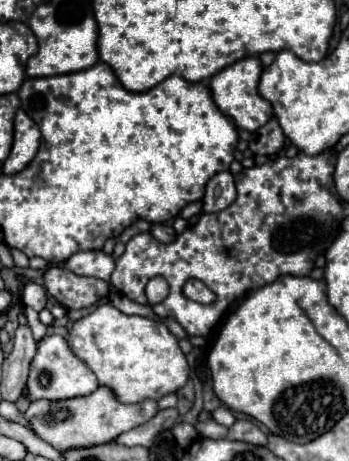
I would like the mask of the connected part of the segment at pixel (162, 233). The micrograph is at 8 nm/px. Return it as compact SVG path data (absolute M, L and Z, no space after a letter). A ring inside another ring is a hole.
M152 225L150 231L160 243L172 243L176 239L176 231L172 225Z

